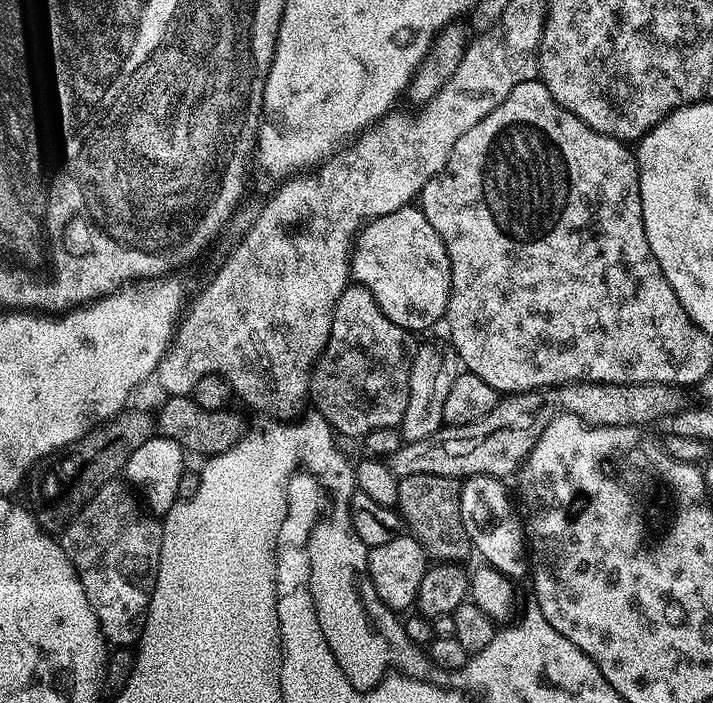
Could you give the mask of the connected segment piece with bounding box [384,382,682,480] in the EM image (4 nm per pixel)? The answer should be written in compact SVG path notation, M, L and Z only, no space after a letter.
M577 382L575 384L562 384L556 389L537 390L535 392L519 392L511 393L506 397L503 397L499 404L496 404L494 410L486 416L485 419L480 419L476 423L470 424L457 424L457 425L445 425L440 428L434 435L428 439L420 439L413 441L405 441L401 443L401 446L394 454L385 457L385 464L391 473L394 473L396 478L401 480L412 474L434 474L436 477L450 477L452 479L465 480L471 476L492 476L496 479L507 479L508 475L515 475L520 468L523 467L523 463L527 460L529 454L536 446L539 438L548 428L549 424L554 421L556 416L577 416L582 422L592 424L595 428L598 426L626 426L627 428L634 428L637 426L648 426L644 424L652 424L655 420L667 421L669 418L675 416L681 411L682 405L680 405L680 392L679 387L670 384L590 384L587 382Z

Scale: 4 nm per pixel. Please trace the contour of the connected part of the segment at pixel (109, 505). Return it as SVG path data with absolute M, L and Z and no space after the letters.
M114 479L102 486L102 490L98 490L98 494L94 494L85 508L64 527L59 541L82 582L82 590L94 614L100 619L104 639L112 646L132 646L139 641L144 629L144 617L148 614L148 603L156 585L163 530L161 521L142 507L137 493L127 483L120 483L119 479Z

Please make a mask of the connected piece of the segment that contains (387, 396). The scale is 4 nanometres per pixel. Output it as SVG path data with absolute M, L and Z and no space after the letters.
M350 286L342 294L328 347L314 369L310 385L314 400L316 396L315 411L341 437L363 438L374 430L400 425L410 394L412 356L408 340L409 333L382 314L378 302L374 302L365 288Z

